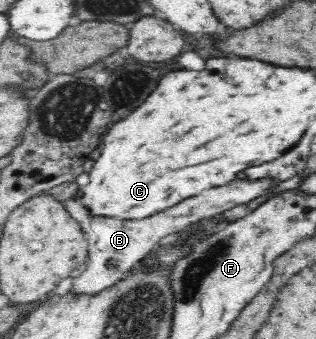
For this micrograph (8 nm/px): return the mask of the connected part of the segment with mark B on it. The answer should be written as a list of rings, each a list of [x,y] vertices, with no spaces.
[[[257,178],[257,180],[233,180],[231,184],[217,186],[213,190],[201,192],[197,198],[189,198],[181,202],[181,206],[165,209],[153,217],[137,220],[114,220],[114,218],[93,217],[77,199],[69,198],[62,203],[69,215],[77,220],[88,242],[88,256],[82,269],[73,278],[73,291],[77,293],[96,293],[105,287],[111,286],[121,278],[127,278],[130,270],[160,242],[169,239],[174,232],[191,226],[201,219],[217,216],[227,210],[244,207],[250,200],[271,194],[277,186],[279,179]]]

